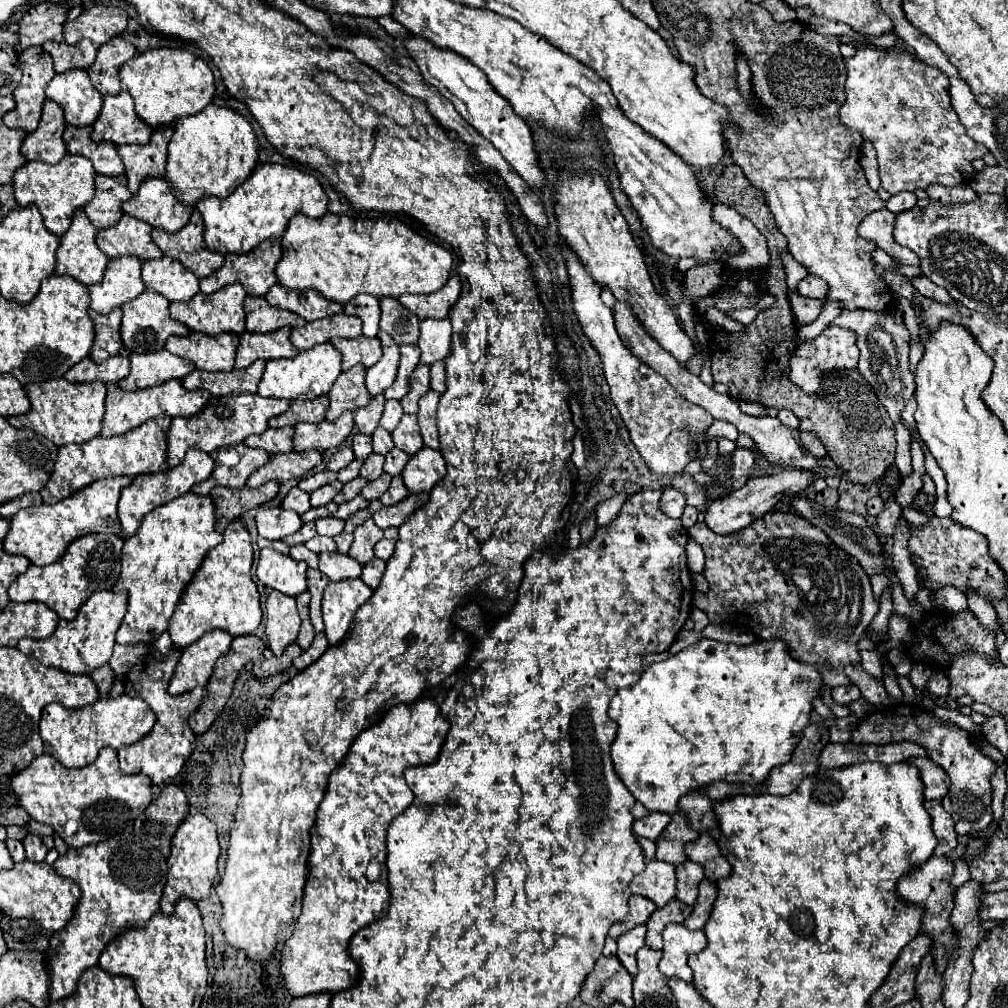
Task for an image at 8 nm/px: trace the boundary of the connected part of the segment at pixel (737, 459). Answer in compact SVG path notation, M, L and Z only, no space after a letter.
M736 448L736 452L732 454L732 478L744 478L750 474L754 466L754 452L750 452L748 448Z

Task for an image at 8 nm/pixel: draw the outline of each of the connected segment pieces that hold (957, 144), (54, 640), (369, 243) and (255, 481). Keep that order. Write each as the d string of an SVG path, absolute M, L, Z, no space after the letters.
M858 46L856 54L846 58L846 102L840 108L840 122L848 128L858 130L862 138L872 140L876 154L878 154L878 170L882 188L890 194L898 194L902 190L916 190L928 188L934 182L944 186L964 184L972 178L974 168L972 160L982 158L988 150L966 136L966 128L960 124L948 96L948 76L938 68L928 68L928 64L920 64L910 52L904 50L880 50L872 46Z
M100 590L94 592L84 606L80 606L80 612L74 620L60 620L56 632L46 640L31 641L22 639L18 643L18 650L26 654L38 656L38 660L46 666L72 672L72 674L90 674L92 670L106 664L112 656L112 648L116 644L116 632L120 628L120 622L126 614L126 592L112 592L112 590Z
M324 214L316 220L308 220L308 216L292 216L288 230L282 238L282 258L276 264L278 282L286 288L308 290L314 288L322 292L328 300L346 304L352 296L372 294L376 298L392 296L398 298L402 294L432 294L440 290L450 276L452 254L416 234L410 226L400 222L396 216L382 218L350 218L342 214Z
M304 450L304 452L284 452L284 454L272 454L270 460L258 468L246 482L248 488L258 488L270 480L276 482L286 482L292 478L302 478L314 468L322 464L322 454L320 450Z

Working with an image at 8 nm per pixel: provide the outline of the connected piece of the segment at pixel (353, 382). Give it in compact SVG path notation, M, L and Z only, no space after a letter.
M356 364L354 368L338 376L338 380L332 384L332 390L328 392L330 398L330 408L326 414L328 422L336 420L346 410L354 412L362 408L372 400L370 392L366 390L364 376L366 376L366 368L362 364Z

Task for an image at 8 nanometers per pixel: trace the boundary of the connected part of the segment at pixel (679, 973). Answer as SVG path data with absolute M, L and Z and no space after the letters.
M668 924L664 934L664 948L660 960L660 972L666 978L678 978L692 982L692 968L688 966L688 956L698 954L706 948L706 936L702 930L690 932L682 924Z

